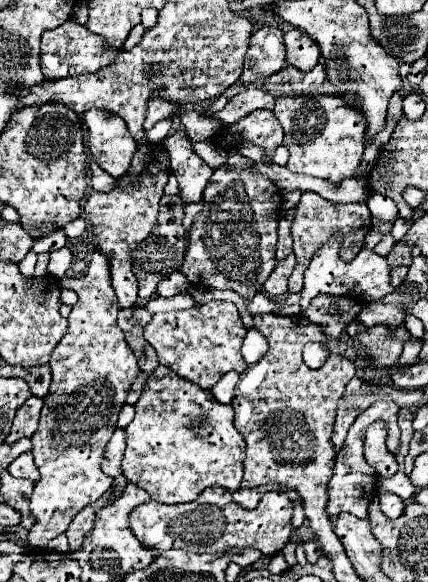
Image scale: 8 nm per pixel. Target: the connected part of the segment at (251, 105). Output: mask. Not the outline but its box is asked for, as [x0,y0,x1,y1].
[213,87,275,123]

